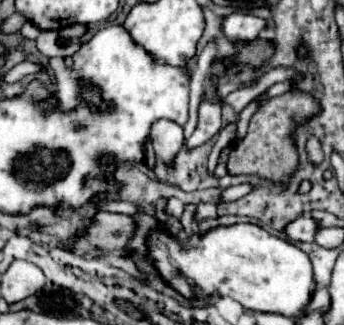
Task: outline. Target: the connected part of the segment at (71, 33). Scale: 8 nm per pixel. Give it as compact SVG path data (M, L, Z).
M70 25L70 27L60 29L58 33L60 33L60 37L64 37L64 39L78 39L78 37L82 37L82 35L86 33L86 25Z

